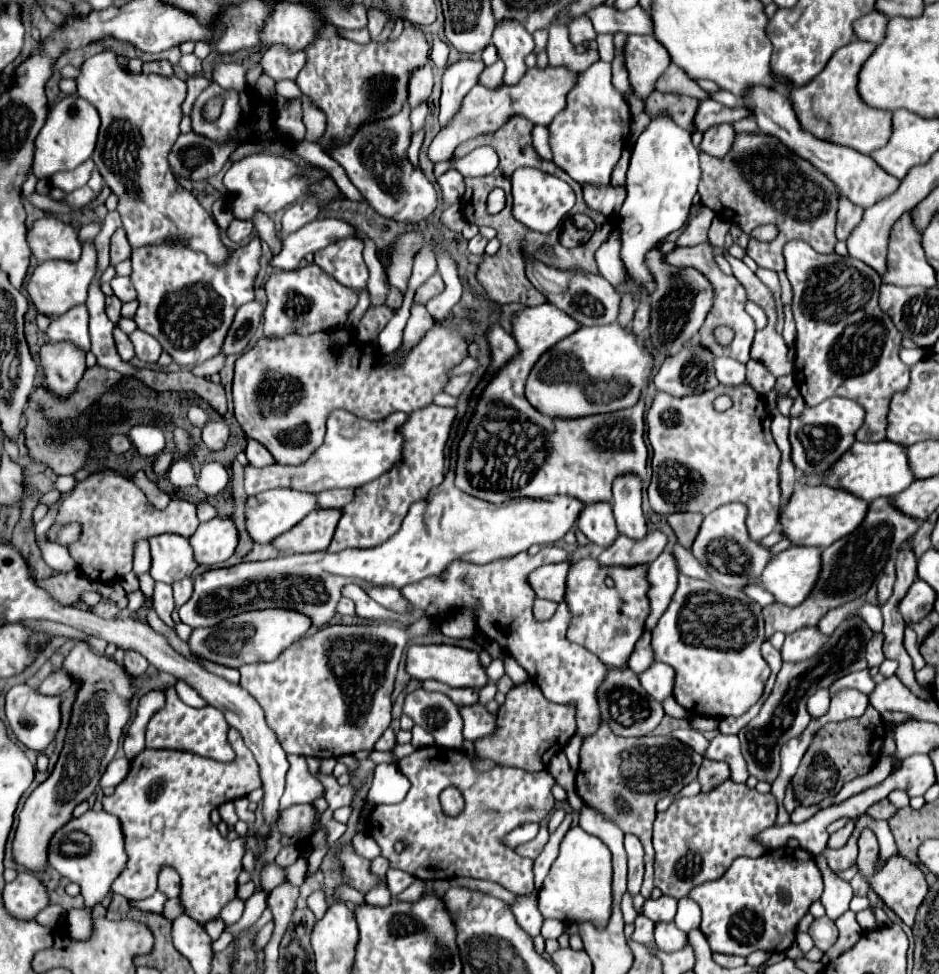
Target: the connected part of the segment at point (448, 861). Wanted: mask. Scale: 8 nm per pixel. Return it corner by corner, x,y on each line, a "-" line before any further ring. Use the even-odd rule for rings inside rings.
437,745
417,749
415,753
403,757
397,763
397,767
411,781
411,789
407,797
397,805
379,805
369,815
369,835
379,843
381,855
391,861
393,869
407,871
417,879
443,879
443,877
455,877
455,875
487,879
487,881
495,881
503,885
507,891
517,893
517,895
525,895
535,889
532,870
534,861
523,858
515,851
507,849
505,845
501,845
501,837
509,833
515,825
525,823
525,821
539,823
553,811
555,799
551,795
551,787
555,785
555,779
549,775
549,771
543,769
537,773
527,773
521,769
495,765
493,771
489,773
477,773
465,753
457,749
437,747
-
451,785
461,789
465,797
465,809
459,817
447,817
439,805
439,793
-
397,841
407,843
403,853
395,853
393,845

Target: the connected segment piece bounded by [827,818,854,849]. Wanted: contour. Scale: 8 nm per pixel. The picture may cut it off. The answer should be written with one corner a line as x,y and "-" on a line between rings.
850,819
846,826
830,835
827,846
832,849
839,849
845,845
847,839
851,836
851,833
854,830
854,819

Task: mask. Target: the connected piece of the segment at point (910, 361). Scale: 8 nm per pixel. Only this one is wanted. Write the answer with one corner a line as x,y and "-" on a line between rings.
901,349
901,361
905,365
915,365
923,359
923,349

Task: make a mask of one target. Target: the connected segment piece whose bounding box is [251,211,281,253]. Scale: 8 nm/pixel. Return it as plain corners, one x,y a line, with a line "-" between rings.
257,211
253,217
251,217
251,223
255,225
255,231
259,233
261,241
265,241
273,253
279,251
279,245
281,245
281,239
277,239
277,231
275,231
275,225
273,225
273,219
263,213
263,211

